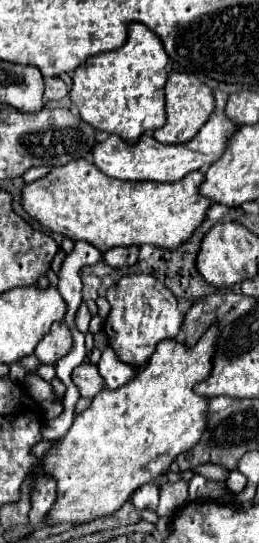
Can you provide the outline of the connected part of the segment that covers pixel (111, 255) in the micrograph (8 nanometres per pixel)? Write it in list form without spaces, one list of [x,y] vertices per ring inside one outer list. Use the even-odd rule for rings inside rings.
[[[111,248],[109,252],[103,254],[103,260],[111,268],[123,268],[127,264],[133,266],[137,262],[137,254],[139,254],[139,248]]]

